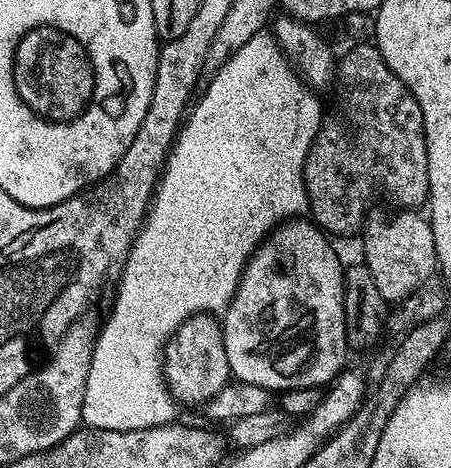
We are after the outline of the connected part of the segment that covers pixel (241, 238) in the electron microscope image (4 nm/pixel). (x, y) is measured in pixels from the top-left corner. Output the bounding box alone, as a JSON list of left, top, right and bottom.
[82,31,324,430]

